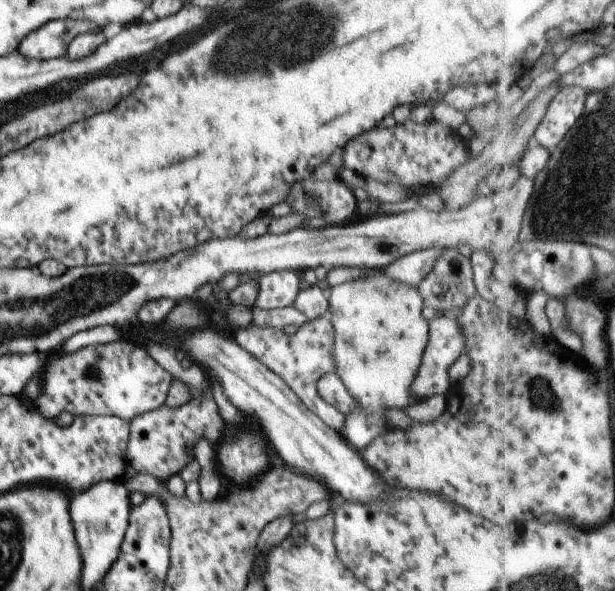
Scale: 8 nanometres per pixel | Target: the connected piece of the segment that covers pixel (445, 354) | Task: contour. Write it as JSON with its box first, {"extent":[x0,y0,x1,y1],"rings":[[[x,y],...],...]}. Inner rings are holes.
{"extent":[410,313,465,399],"rings":[[[438,313],[427,321],[427,342],[424,348],[424,357],[420,361],[420,367],[416,371],[416,377],[412,379],[410,393],[418,399],[426,399],[436,394],[445,393],[449,382],[447,378],[447,369],[460,357],[460,353],[465,351],[465,341],[461,334],[457,319],[450,314]]]}

